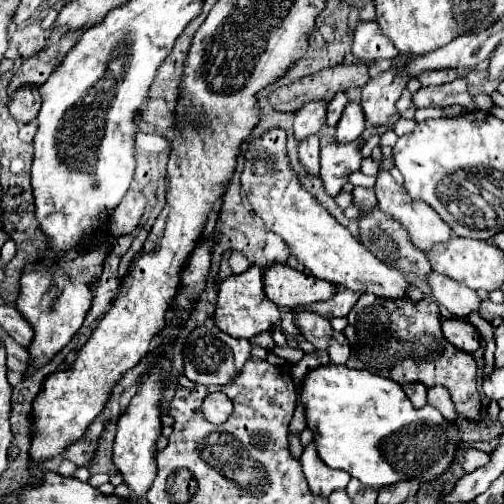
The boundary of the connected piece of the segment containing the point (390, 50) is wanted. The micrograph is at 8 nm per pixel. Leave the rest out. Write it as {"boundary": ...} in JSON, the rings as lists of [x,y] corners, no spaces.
{"boundary":[[[361,22],[355,30],[353,56],[361,62],[375,62],[381,58],[395,58],[399,52],[393,42],[381,34],[377,22]]]}

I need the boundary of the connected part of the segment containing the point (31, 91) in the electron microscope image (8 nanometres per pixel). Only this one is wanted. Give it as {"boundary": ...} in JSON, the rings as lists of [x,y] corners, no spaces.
{"boundary":[[[25,86],[19,88],[15,92],[15,96],[9,102],[9,112],[11,116],[21,122],[21,124],[29,124],[37,118],[37,112],[41,108],[41,96],[37,92],[37,88],[33,86]]]}

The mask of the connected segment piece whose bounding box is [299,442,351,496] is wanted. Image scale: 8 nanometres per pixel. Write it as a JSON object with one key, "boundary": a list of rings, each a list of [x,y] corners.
{"boundary":[[[311,442],[303,450],[299,462],[303,466],[303,474],[309,482],[309,488],[319,496],[329,496],[335,490],[343,490],[343,488],[347,488],[347,484],[351,480],[351,476],[347,472],[337,472],[337,470],[331,470],[327,464],[323,464],[323,460],[317,454],[315,442]]]}

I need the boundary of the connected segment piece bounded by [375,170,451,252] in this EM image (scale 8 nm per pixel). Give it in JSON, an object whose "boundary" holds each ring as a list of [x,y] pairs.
{"boundary":[[[381,170],[379,176],[377,176],[375,194],[377,194],[379,206],[381,206],[385,212],[393,214],[393,218],[397,218],[397,220],[407,228],[413,244],[417,244],[417,248],[421,248],[423,252],[427,252],[433,244],[437,244],[437,242],[447,242],[447,240],[451,238],[451,228],[449,228],[449,224],[443,222],[441,216],[439,216],[429,204],[413,200],[413,198],[409,196],[409,192],[405,192],[405,188],[399,186],[399,184],[391,178],[391,174],[389,174],[387,170]]]}

